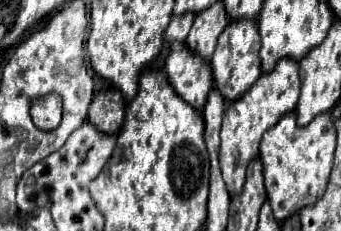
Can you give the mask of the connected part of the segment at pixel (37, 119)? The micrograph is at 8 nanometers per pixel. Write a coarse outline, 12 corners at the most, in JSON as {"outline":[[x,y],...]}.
{"outline":[[41,98],[31,110],[33,122],[43,131],[55,129],[61,98]]}

